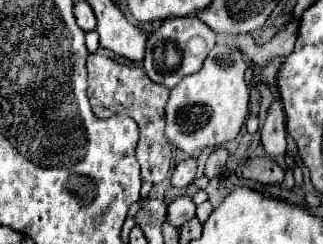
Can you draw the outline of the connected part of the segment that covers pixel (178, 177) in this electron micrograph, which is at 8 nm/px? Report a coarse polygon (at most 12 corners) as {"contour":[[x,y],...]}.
{"contour":[[195,158],[179,162],[171,174],[173,188],[187,188],[195,178]]}

